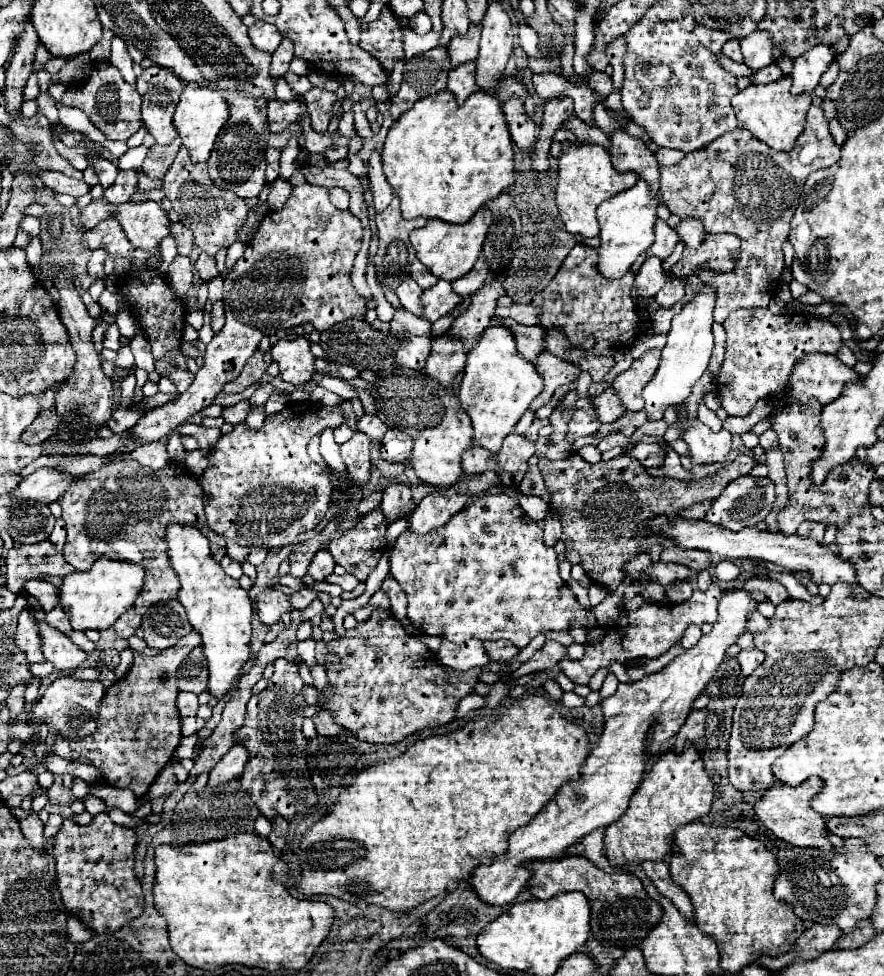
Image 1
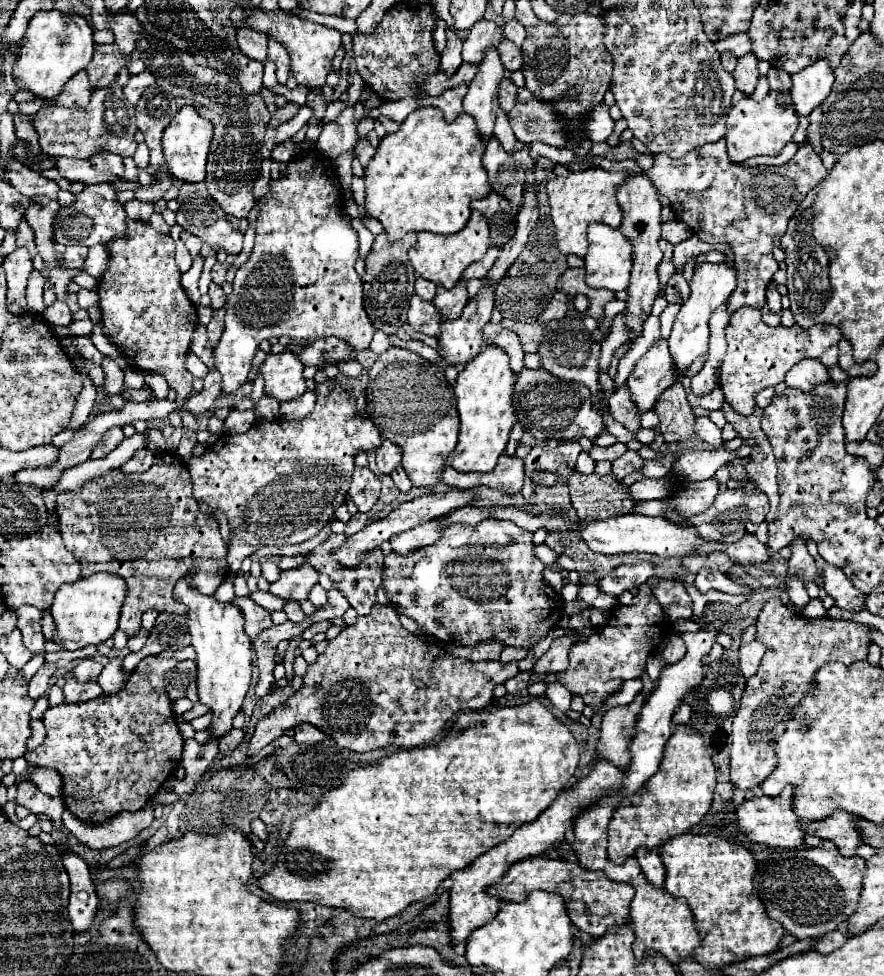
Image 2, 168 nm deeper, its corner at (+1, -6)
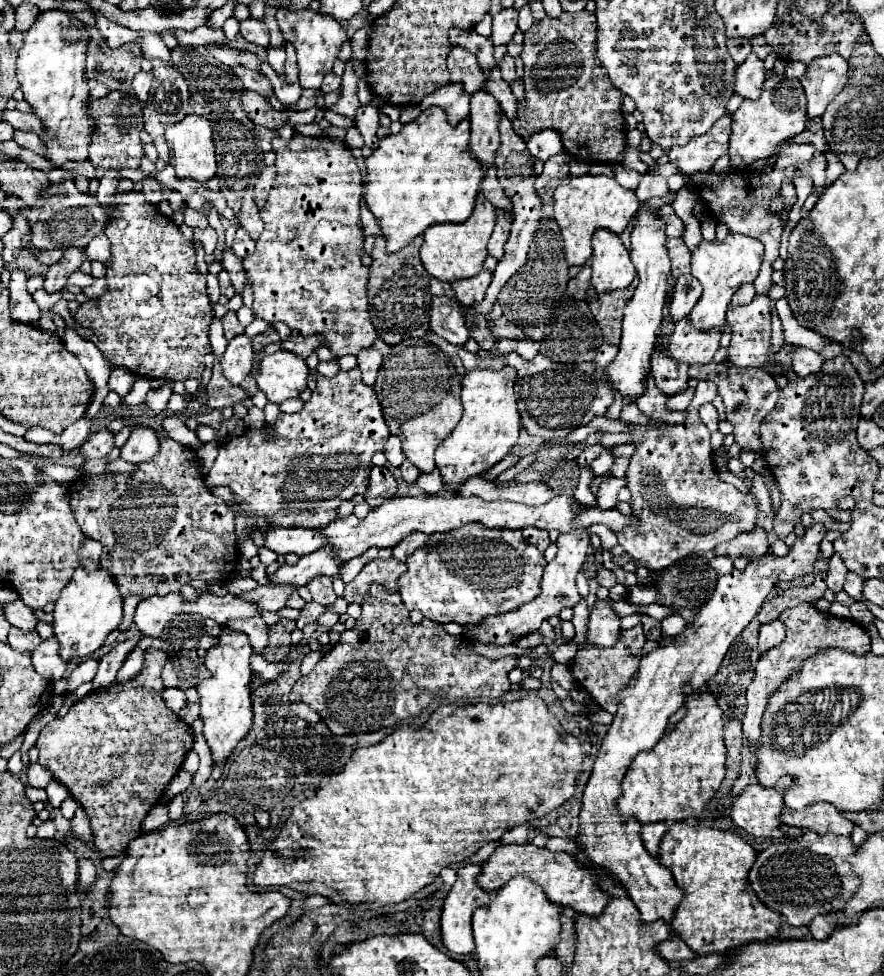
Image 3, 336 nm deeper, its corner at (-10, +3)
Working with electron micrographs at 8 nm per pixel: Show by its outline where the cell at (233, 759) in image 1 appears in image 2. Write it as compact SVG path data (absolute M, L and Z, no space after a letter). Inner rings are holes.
M376 604L368 616L358 616L354 626L346 626L334 640L328 640L324 654L310 664L300 692L294 692L284 706L274 710L268 718L260 720L254 736L248 742L248 756L256 756L262 748L282 736L284 730L308 722L332 736L338 746L354 752L370 752L376 748L414 748L430 744L432 738L444 732L452 716L464 710L480 710L492 702L494 686L518 674L518 662L468 662L452 658L444 648L426 644L426 640L410 634L398 622L394 608Z

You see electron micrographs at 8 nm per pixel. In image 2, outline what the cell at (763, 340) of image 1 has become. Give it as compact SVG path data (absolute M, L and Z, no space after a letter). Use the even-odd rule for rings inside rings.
M740 308L732 314L728 326L726 326L726 340L728 340L728 352L720 366L720 390L724 392L724 400L742 416L748 416L754 412L754 396L756 392L776 386L784 382L786 372L804 358L818 358L824 354L830 346L838 344L842 338L840 328L818 324L812 328L800 328L800 326L776 326L770 328L762 322L760 310L756 308Z

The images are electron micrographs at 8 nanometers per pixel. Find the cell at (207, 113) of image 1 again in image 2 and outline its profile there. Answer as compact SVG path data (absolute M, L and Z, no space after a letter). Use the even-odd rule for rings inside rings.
M182 106L172 122L166 126L162 136L164 156L168 164L168 172L186 182L200 182L206 178L206 158L210 150L210 140L214 134L214 126L210 120L202 118L194 106Z

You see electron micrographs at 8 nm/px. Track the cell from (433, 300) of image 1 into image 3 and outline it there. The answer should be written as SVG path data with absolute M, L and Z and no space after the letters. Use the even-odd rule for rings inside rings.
M483 269L483 271L479 271L475 277L471 277L471 279L459 279L459 281L453 281L451 283L451 287L453 287L453 291L455 291L455 295L457 295L457 301L463 305L463 307L471 307L471 305L479 305L481 301L483 301L483 297L485 297L485 291L487 291L487 287L489 287L489 283L491 283L491 271L487 271L487 269Z

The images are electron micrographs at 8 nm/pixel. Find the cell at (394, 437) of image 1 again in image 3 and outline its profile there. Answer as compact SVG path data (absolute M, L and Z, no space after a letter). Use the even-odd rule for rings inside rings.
M391 435L389 439L387 439L387 445L385 445L385 457L387 457L387 461L393 465L393 467L399 467L401 463L403 463L403 459L405 459L405 455L403 455L403 451L401 451L401 441L399 441L399 437L395 437L395 435Z

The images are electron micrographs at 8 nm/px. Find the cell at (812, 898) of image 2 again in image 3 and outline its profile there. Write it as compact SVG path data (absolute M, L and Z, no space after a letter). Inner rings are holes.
M805 831L797 839L775 843L759 853L747 881L759 901L781 913L789 925L809 925L817 915L839 913L859 889L859 877L851 871L849 863L855 849L849 837Z

